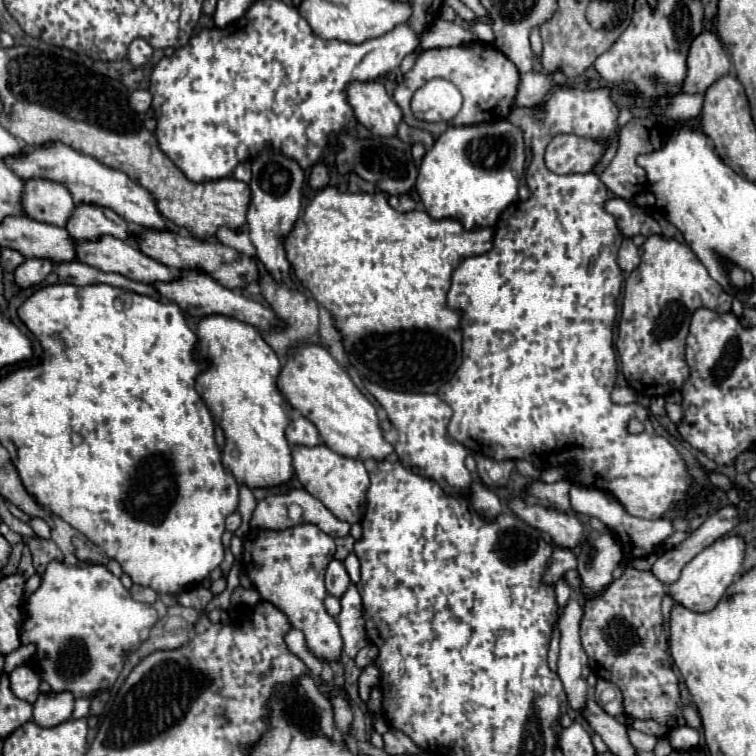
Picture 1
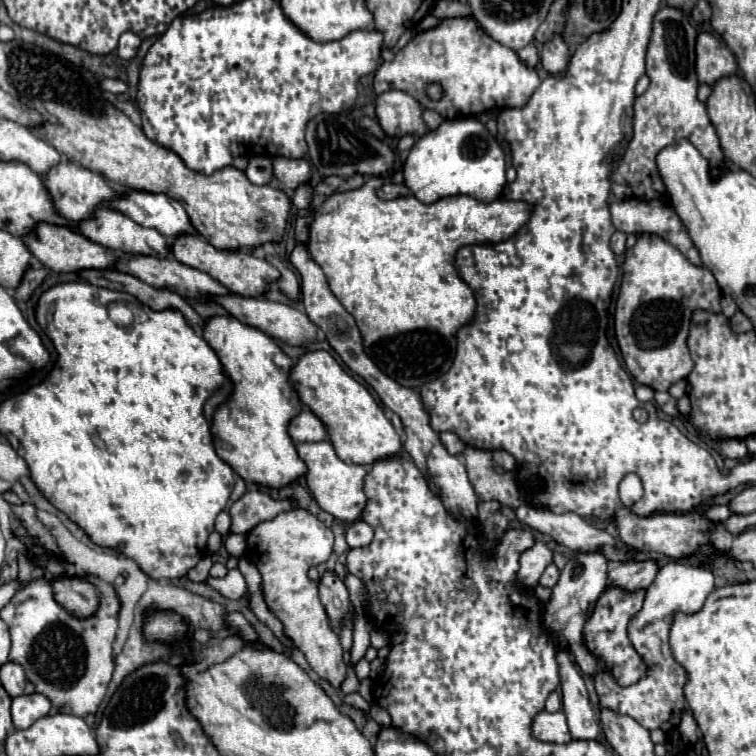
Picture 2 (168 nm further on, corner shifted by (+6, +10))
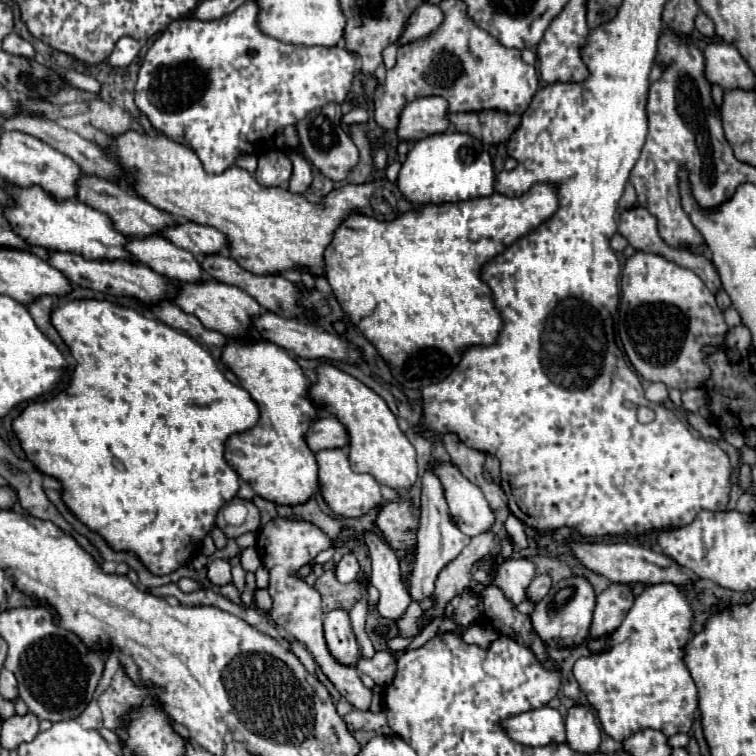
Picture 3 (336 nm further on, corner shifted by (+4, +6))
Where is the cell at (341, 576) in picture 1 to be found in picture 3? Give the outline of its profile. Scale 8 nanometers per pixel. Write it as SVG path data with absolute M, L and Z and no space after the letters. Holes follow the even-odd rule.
M343 610L327 612L323 618L325 628L325 642L331 656L343 666L355 666L361 658L361 648L351 632L349 614Z

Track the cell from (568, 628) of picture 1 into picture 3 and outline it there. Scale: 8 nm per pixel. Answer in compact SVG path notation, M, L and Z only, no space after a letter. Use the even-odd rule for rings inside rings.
M573 706L565 718L567 746L579 754L593 754L599 748L601 732L595 716L585 706Z

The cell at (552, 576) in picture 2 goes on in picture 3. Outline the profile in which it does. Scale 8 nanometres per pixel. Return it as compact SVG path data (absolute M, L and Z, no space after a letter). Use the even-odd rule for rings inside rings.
M547 574L537 576L537 578L529 584L529 588L527 588L527 600L539 602L539 600L549 592L549 588L551 588L551 578L549 578Z

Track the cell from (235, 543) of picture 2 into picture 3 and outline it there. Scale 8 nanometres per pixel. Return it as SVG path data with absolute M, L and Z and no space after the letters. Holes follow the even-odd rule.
M245 548L241 552L241 566L247 570L247 572L255 572L259 566L261 566L261 560L259 560L259 554L255 548Z

